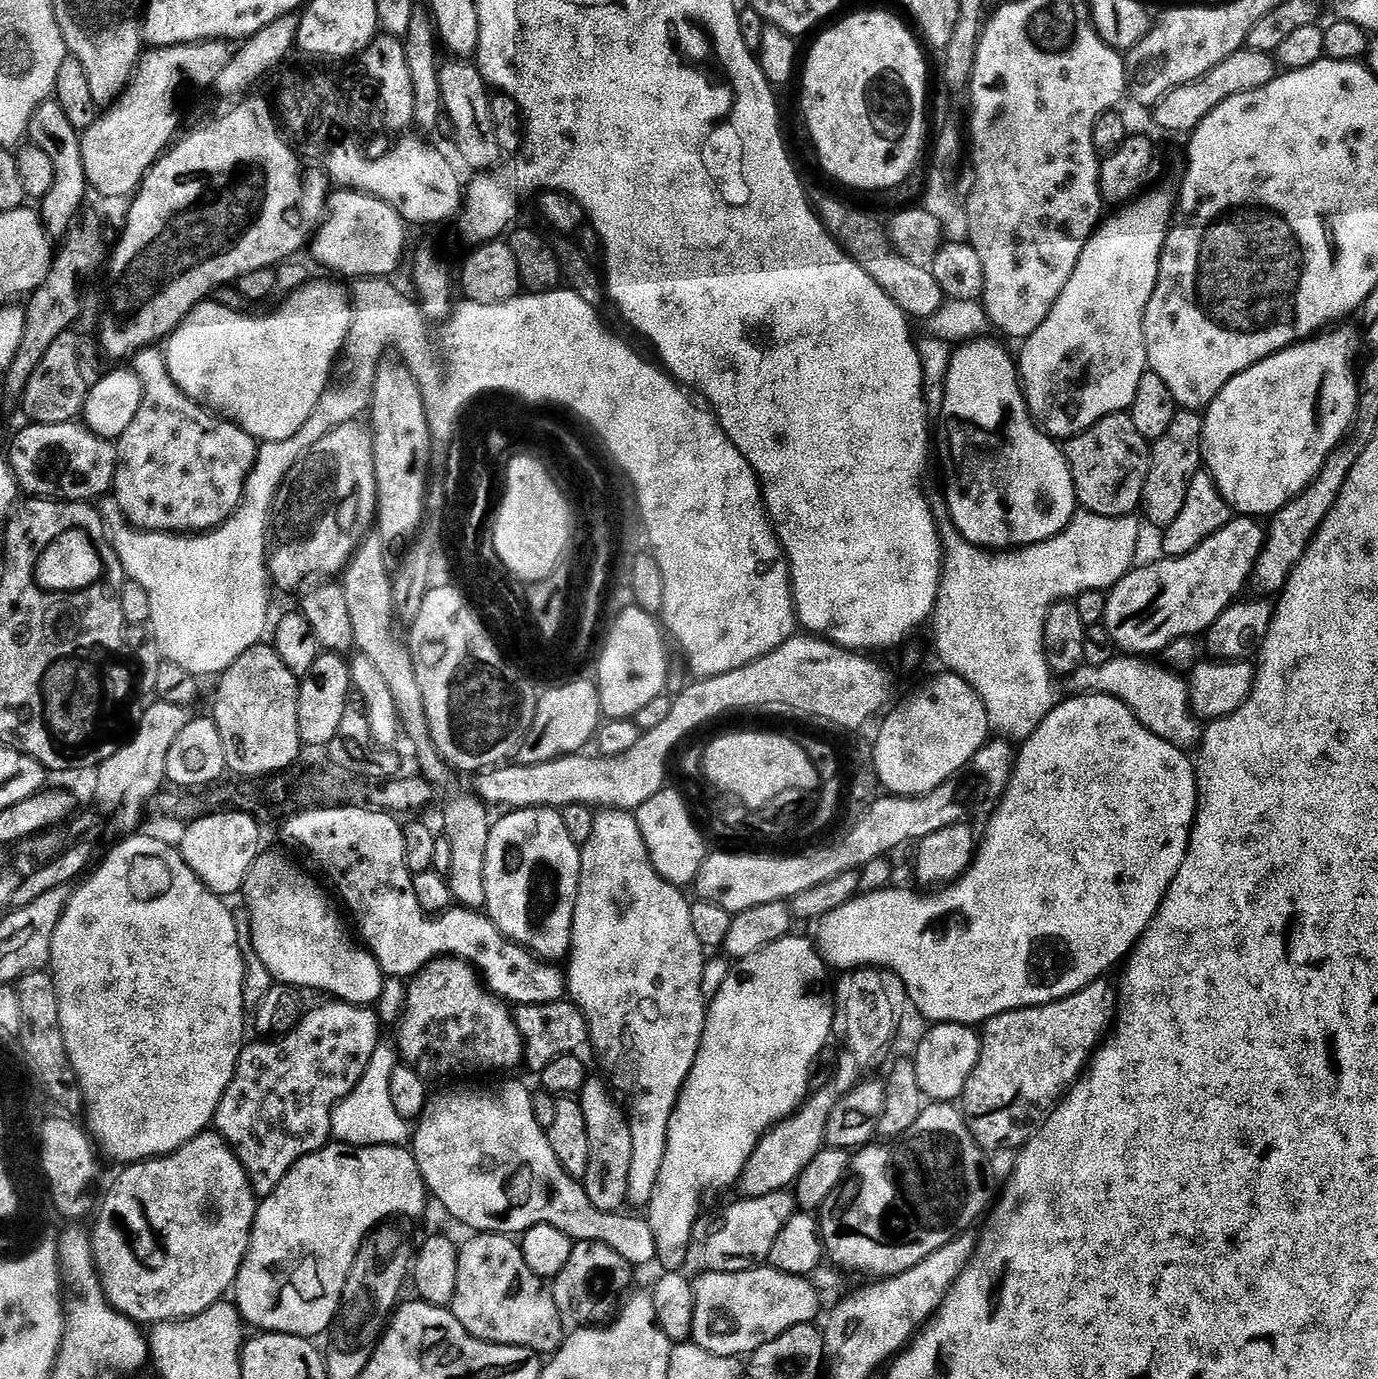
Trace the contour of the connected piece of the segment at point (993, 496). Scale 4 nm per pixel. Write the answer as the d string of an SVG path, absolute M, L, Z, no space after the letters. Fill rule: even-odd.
M977 338L969 340L957 347L948 364L948 377L944 380L944 424L948 427L948 464L952 467L952 477L948 480L948 501L946 507L952 515L952 523L968 539L971 544L977 544L980 548L989 550L1011 550L1014 548L1025 548L1027 544L1037 544L1043 540L1049 540L1063 532L1064 528L1071 522L1072 517L1077 515L1078 501L1076 498L1076 487L1072 471L1068 465L1068 458L1063 447L1060 448L1055 439L1049 436L1035 420L1024 398L1022 387L1022 376L1016 372L1016 364L1012 356L996 340L989 338Z

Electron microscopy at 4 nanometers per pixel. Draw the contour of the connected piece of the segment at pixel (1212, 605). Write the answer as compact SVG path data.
M1233 518L1229 520L1228 525L1222 530L1218 530L1207 540L1206 542L1202 542L1198 548L1195 548L1193 552L1190 554L1186 554L1185 556L1181 556L1179 558L1161 558L1156 561L1154 564L1147 564L1145 568L1133 568L1131 572L1129 572L1126 578L1122 578L1118 581L1117 584L1112 587L1110 590L1111 595L1113 596L1113 600L1115 602L1115 608L1118 609L1122 613L1119 617L1119 622L1121 625L1117 627L1116 633L1112 636L1112 640L1115 644L1115 647L1119 649L1121 653L1131 654L1133 657L1137 658L1148 658L1151 652L1160 652L1163 653L1167 648L1170 647L1172 643L1176 640L1182 640L1185 638L1196 638L1200 635L1207 633L1209 626L1221 616L1221 614L1227 610L1229 606L1231 606L1234 601L1237 599L1236 596L1240 591L1249 583L1250 577L1253 574L1253 568L1256 565L1256 560L1260 556L1260 552L1264 549L1265 542L1265 529L1261 527L1259 528L1257 521L1252 518Z

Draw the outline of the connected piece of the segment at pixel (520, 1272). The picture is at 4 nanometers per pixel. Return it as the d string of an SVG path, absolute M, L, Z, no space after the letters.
M472 1234L469 1237L458 1248L460 1265L456 1293L450 1305L458 1322L462 1322L474 1338L491 1344L533 1348L541 1354L559 1352L566 1339L565 1321L545 1281L526 1266L519 1243L508 1234Z

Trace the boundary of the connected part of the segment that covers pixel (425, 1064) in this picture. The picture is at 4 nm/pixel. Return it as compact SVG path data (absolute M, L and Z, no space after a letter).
M455 956L432 960L417 972L408 988L404 1017L396 1032L396 1044L405 1065L416 1069L425 1080L468 1080L471 1076L496 1076L516 1068L526 1056L524 1037L516 1024L513 1009L486 987L481 973L468 961Z

